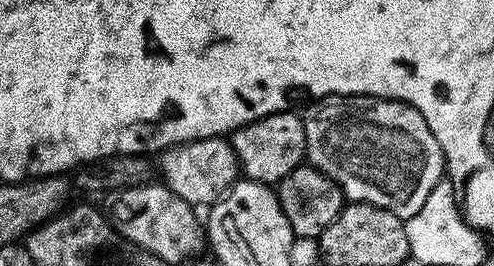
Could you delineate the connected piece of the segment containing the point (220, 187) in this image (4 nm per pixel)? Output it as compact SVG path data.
M223 136L179 143L159 154L161 178L170 191L193 207L211 206L237 182L240 166L231 142Z

